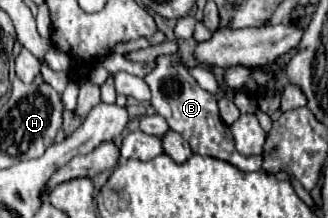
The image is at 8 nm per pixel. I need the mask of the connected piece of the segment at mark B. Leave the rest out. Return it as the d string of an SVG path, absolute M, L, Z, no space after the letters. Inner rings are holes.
M179 52L157 56L155 58L155 68L149 74L145 74L143 80L151 88L151 106L155 108L155 112L169 122L171 130L179 132L189 142L189 146L195 154L225 160L225 162L237 166L243 172L261 170L261 166L263 166L261 156L241 156L235 150L229 126L219 118L217 98L211 92L203 90L195 82L195 78L189 74L187 66L181 62Z

